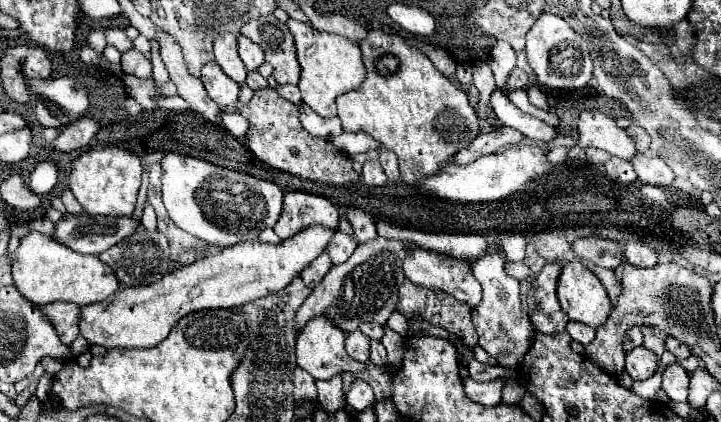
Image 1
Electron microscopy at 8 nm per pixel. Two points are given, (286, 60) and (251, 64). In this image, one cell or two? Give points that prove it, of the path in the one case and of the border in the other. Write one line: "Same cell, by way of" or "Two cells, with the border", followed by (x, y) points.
Two cells, with the border (240, 35), (249, 38), (262, 48), (265, 54), (265, 63)

